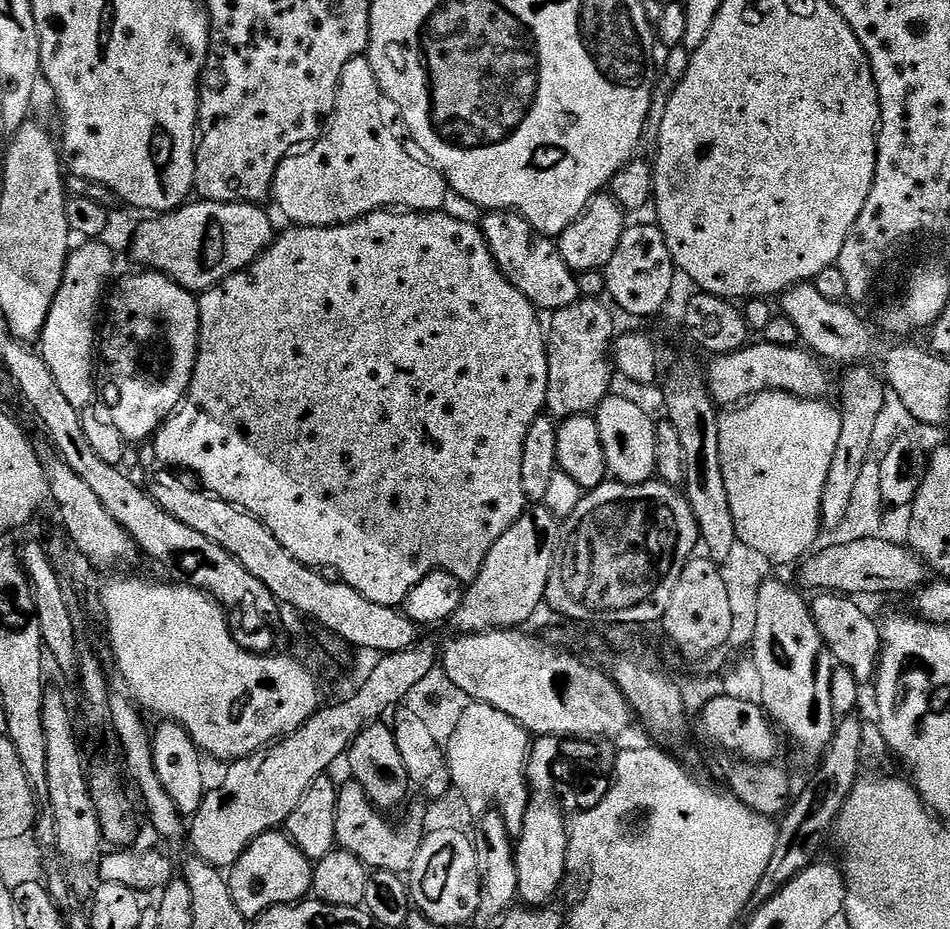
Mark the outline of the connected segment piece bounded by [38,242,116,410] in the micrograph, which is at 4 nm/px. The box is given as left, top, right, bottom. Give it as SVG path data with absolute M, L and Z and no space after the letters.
M84 242L81 243L84 244L81 248L73 247L71 249L64 267L62 286L50 306L46 326L38 341L38 351L44 357L46 366L50 366L50 374L54 374L54 382L58 382L58 386L70 402L70 406L81 410L93 404L98 396L98 321L102 316L102 301L110 288L108 279L111 278L112 267L116 264L111 250L100 243L104 242Z

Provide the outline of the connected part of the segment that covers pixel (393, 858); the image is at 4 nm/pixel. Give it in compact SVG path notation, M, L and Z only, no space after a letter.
M355 782L341 783L338 788L336 807L336 842L343 851L354 854L369 870L392 871L399 874L411 873L414 858L420 849L420 841L425 835L424 820L412 816L408 828L392 828L381 809L372 803L362 785Z

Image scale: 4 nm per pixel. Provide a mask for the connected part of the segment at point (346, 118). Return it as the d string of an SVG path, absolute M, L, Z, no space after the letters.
M367 55L356 56L350 62L346 62L346 70L342 70L342 78L338 85L334 115L330 120L330 125L332 124L332 126L330 127L329 125L323 135L321 135L311 147L304 150L309 150L309 152L301 151L299 154L287 156L276 170L276 177L270 192L274 197L274 200L276 196L276 204L280 207L281 214L288 219L288 222L301 228L332 228L335 224L349 224L352 220L361 220L364 216L370 215L371 212L378 212L381 210L411 210L421 213L438 212L445 207L444 203L447 202L448 196L450 197L450 189L448 183L444 180L444 175L442 175L437 168L433 168L431 163L421 159L419 155L416 155L417 157L411 156L411 154L400 145L399 138L384 125L384 114L380 106L380 96L382 100L382 86L378 82L378 78L370 66Z

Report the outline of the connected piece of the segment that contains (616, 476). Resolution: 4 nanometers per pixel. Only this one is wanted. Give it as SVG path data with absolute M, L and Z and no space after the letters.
M610 394L600 403L594 415L598 422L598 434L602 434L602 450L606 450L606 466L611 479L622 484L645 484L656 476L654 442L657 421L648 417L640 404L628 396Z

